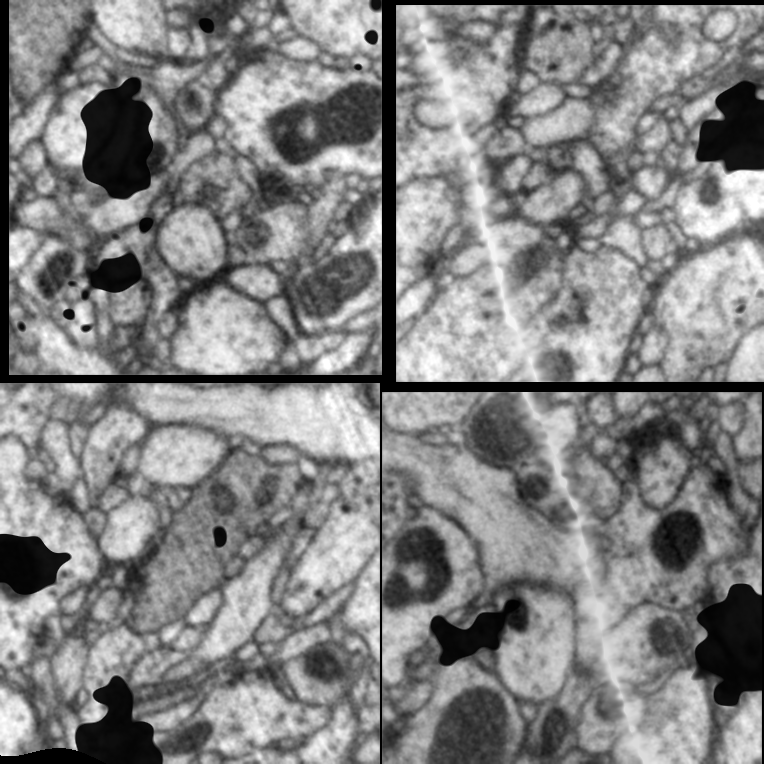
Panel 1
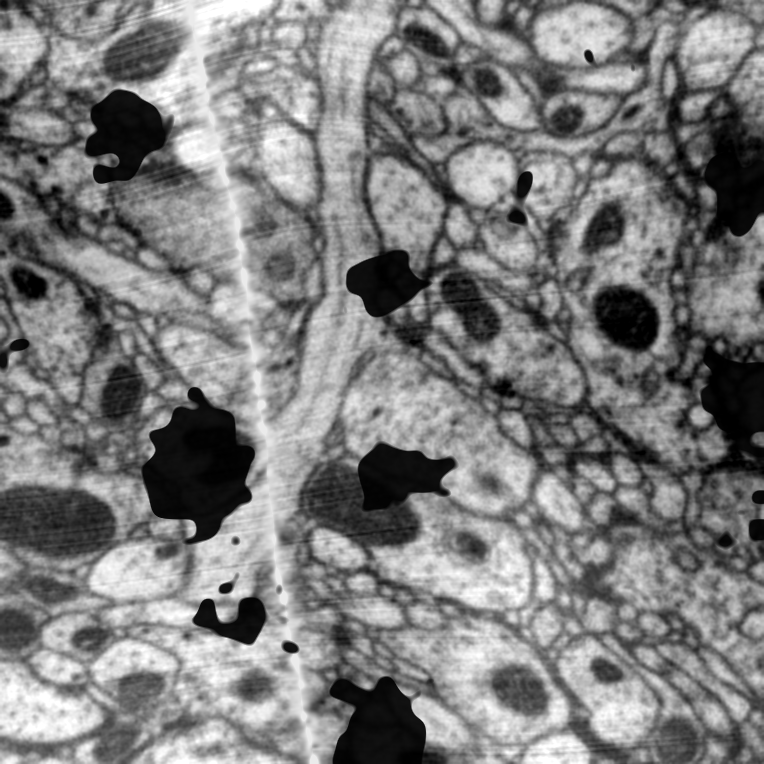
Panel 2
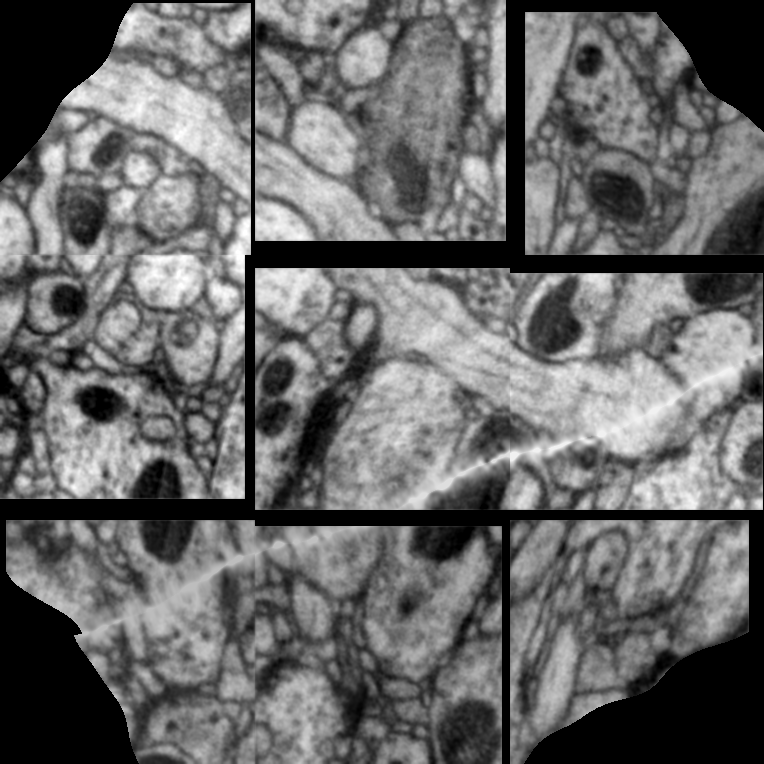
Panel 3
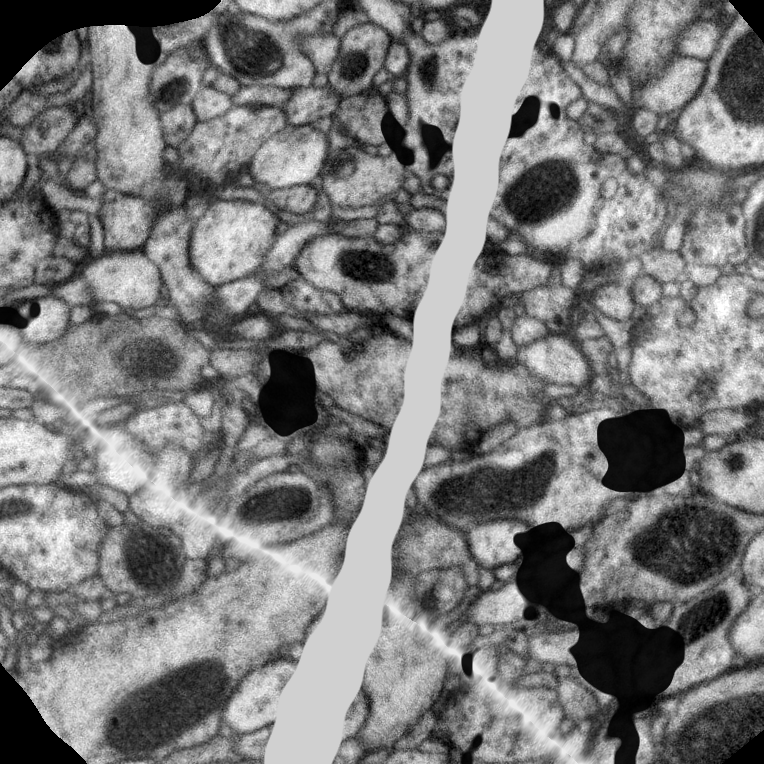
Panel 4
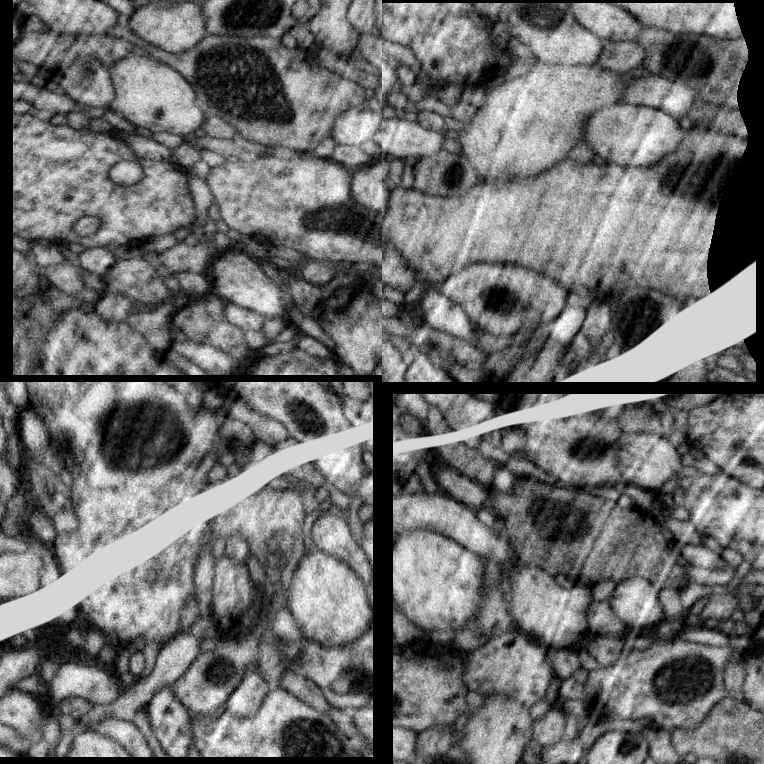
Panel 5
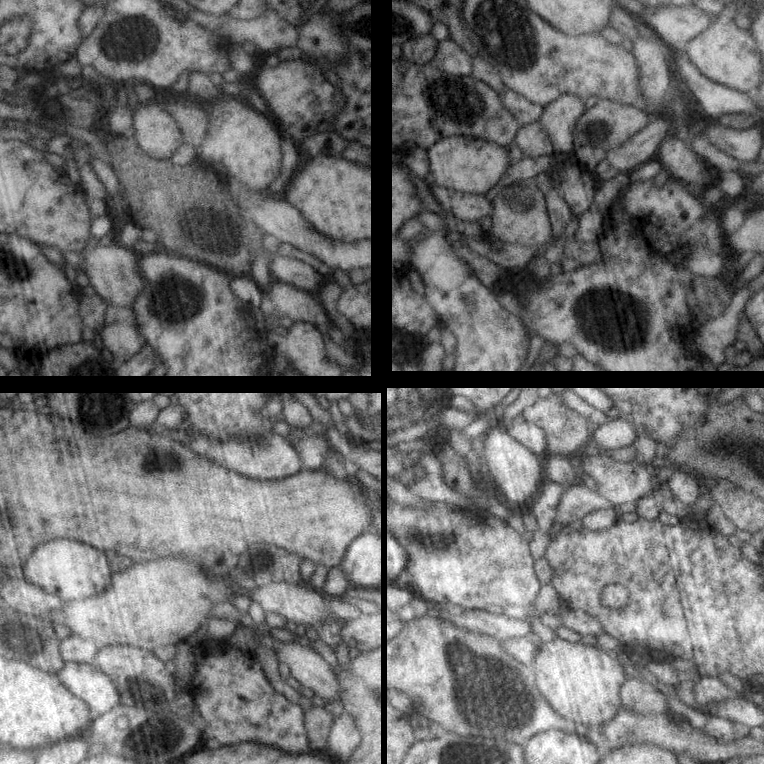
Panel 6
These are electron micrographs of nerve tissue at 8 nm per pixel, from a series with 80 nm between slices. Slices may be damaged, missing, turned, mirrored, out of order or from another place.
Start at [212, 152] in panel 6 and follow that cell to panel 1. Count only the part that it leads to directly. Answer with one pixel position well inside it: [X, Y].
[181, 455]

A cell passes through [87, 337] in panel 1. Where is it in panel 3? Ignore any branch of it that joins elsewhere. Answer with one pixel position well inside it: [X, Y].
[141, 169]

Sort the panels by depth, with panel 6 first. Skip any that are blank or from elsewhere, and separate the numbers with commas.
6, 5, 4, 3, 2, 1

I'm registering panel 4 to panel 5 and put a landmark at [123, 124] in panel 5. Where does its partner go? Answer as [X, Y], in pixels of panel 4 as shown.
[747, 433]

